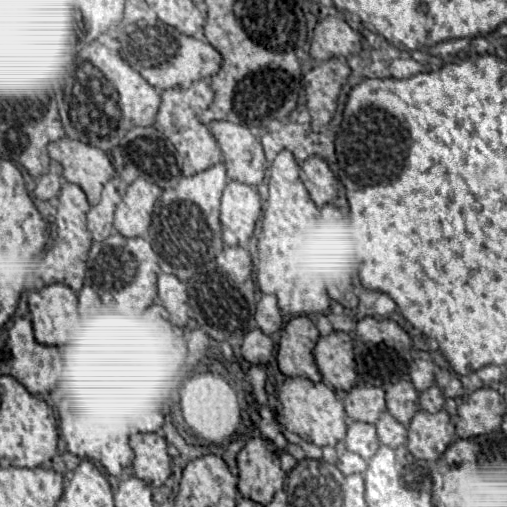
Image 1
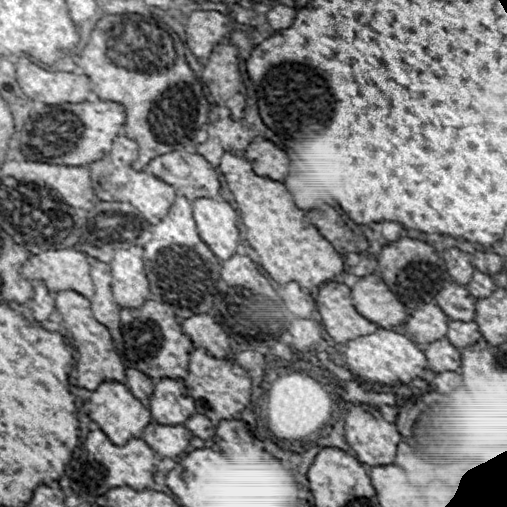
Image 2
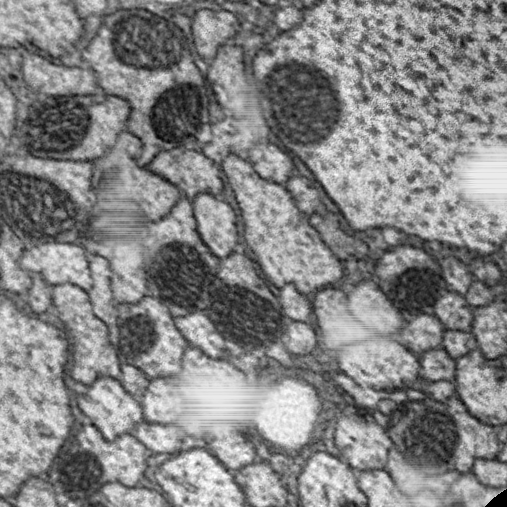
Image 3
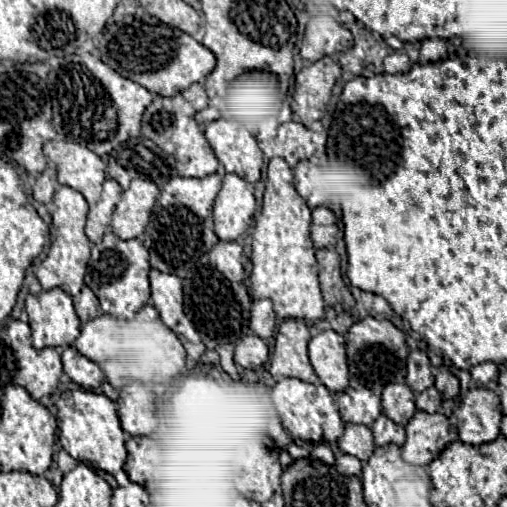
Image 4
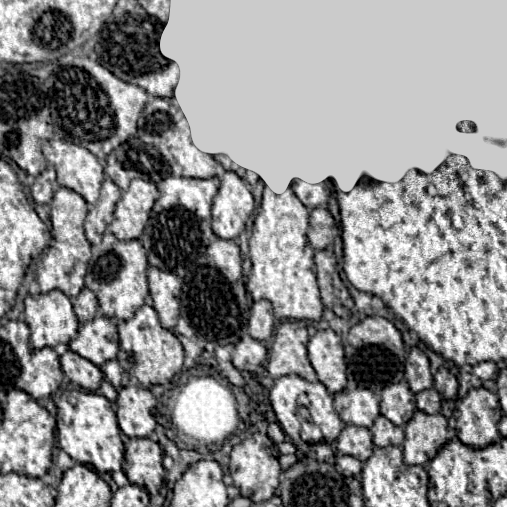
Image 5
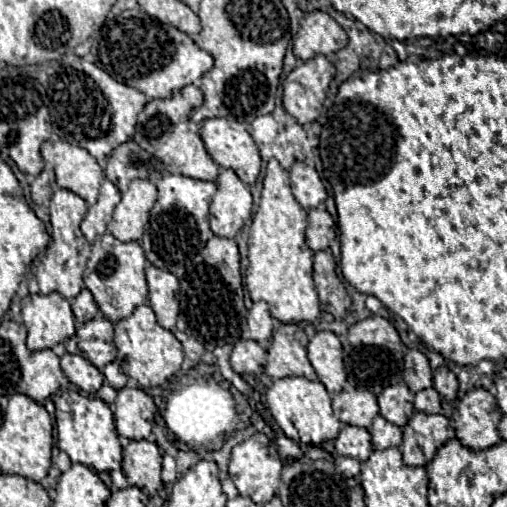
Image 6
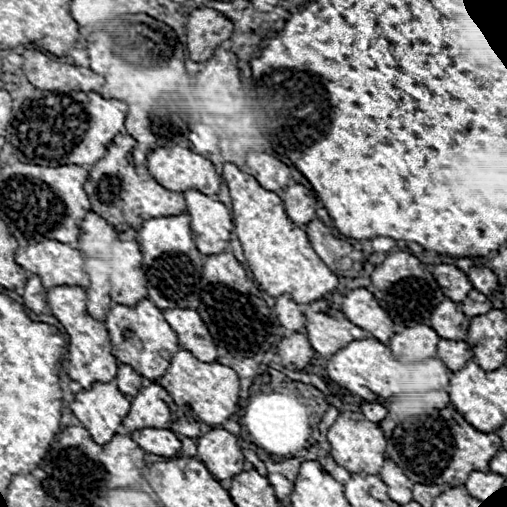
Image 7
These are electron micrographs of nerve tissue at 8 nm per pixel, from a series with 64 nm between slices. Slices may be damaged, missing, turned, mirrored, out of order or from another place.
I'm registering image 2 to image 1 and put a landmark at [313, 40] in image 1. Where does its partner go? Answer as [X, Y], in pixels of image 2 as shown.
[192, 41]

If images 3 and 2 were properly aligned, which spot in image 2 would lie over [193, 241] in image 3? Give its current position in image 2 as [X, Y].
[193, 244]

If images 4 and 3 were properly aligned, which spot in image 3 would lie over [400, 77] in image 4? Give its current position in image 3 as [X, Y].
[295, 28]

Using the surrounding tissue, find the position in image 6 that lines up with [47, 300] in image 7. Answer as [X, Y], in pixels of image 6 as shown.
[49, 198]

